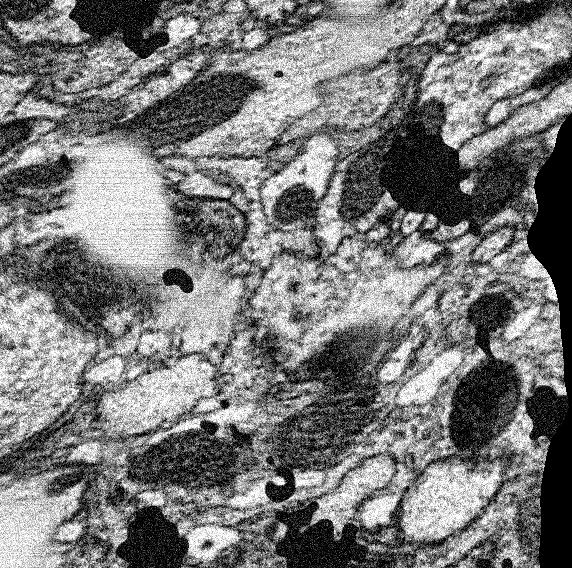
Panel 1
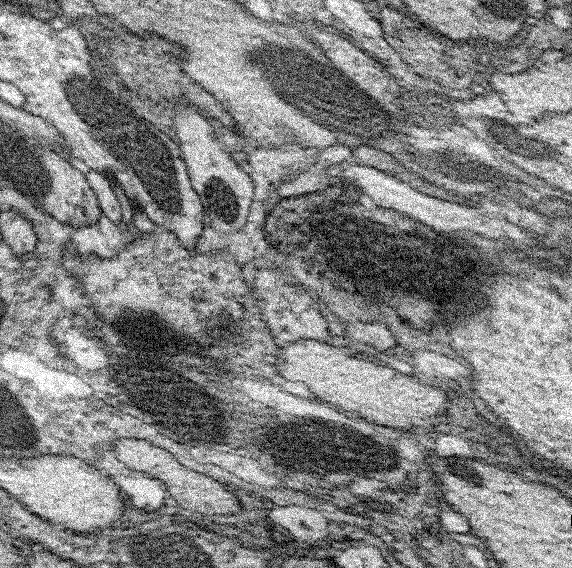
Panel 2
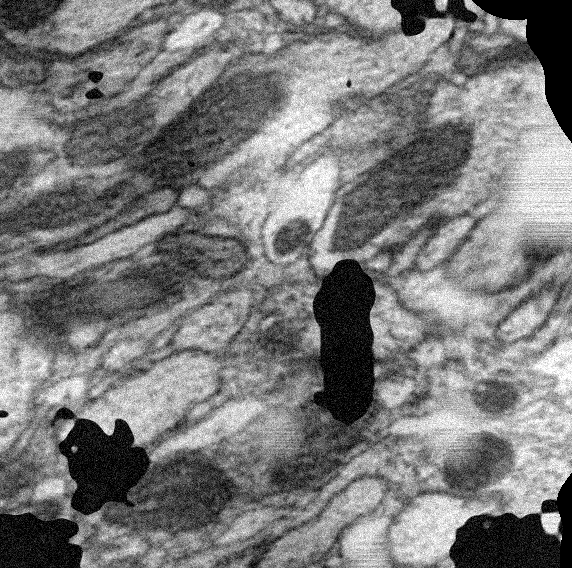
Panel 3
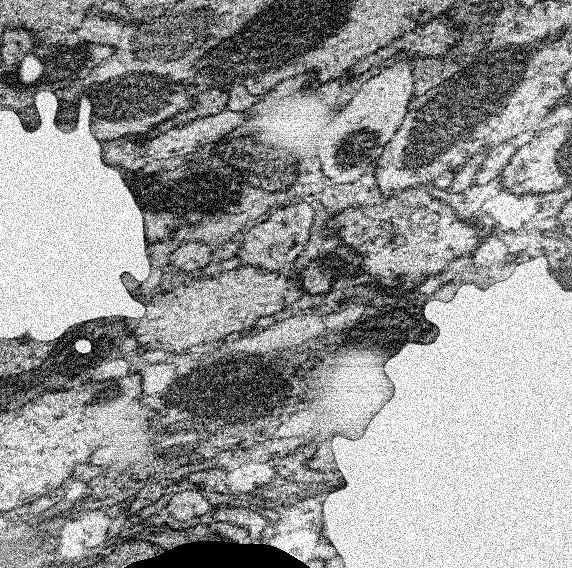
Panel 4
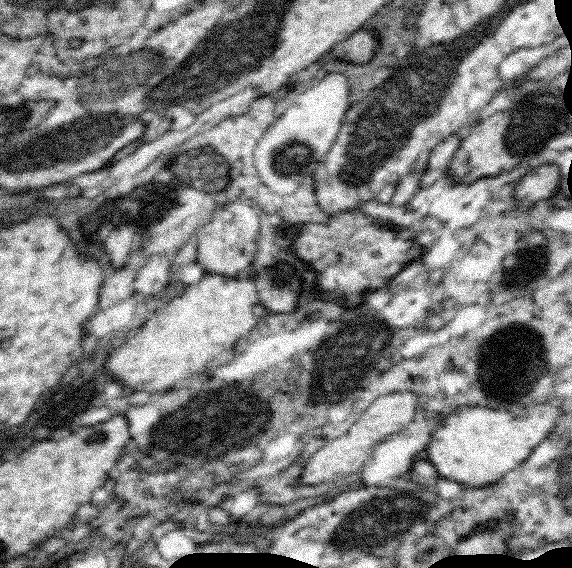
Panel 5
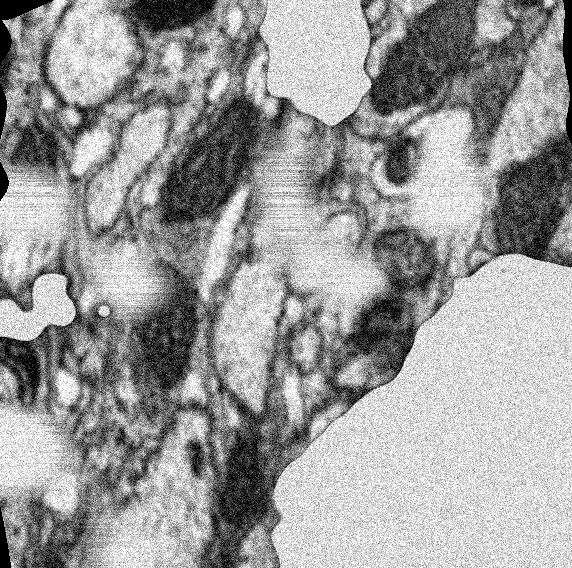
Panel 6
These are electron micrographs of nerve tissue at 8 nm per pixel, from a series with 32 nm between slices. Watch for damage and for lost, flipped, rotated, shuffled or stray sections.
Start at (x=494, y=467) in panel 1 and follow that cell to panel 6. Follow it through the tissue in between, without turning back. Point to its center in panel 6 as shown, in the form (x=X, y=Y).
(x=90, y=54)

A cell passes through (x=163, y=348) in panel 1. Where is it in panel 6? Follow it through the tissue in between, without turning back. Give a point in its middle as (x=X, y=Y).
(x=303, y=348)

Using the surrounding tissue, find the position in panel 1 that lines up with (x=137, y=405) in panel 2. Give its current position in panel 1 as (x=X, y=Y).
(x=363, y=423)

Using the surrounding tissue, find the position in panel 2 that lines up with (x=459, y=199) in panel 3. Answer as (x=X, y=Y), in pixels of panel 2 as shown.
(x=93, y=155)

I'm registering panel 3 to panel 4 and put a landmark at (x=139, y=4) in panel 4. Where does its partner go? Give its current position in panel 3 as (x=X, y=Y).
(x=71, y=105)

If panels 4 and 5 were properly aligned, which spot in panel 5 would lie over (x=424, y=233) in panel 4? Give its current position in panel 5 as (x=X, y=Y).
(x=369, y=252)

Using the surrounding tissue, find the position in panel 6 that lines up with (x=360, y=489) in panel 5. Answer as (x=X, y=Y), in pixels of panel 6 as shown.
(x=68, y=182)

